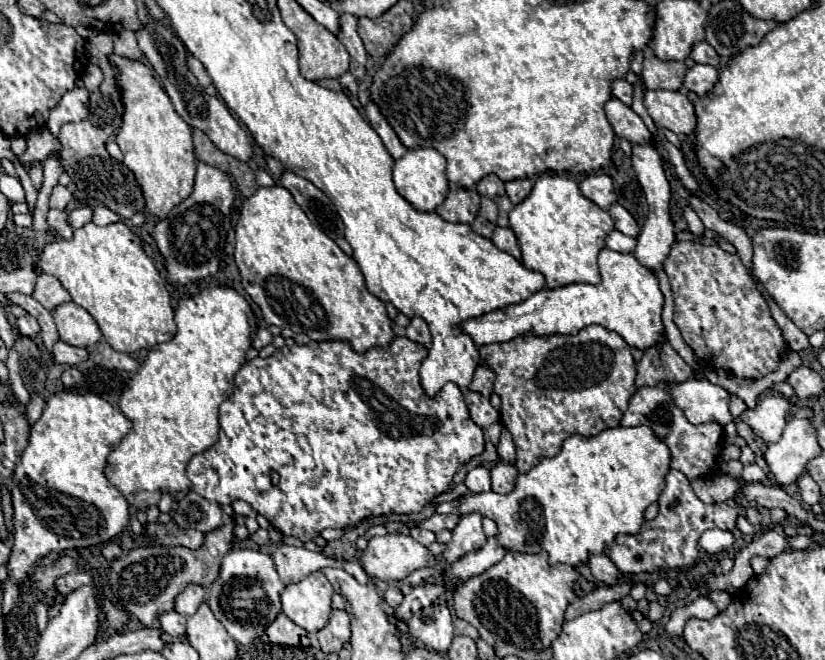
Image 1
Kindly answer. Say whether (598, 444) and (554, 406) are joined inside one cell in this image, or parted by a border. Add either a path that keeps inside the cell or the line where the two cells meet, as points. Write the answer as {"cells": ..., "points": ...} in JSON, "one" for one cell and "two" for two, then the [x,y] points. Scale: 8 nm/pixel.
{"cells":"two","points":[[538,464],[543,459],[555,457],[561,451],[563,441],[572,434],[578,433],[590,437],[600,433],[603,429],[613,428],[620,424]]}

